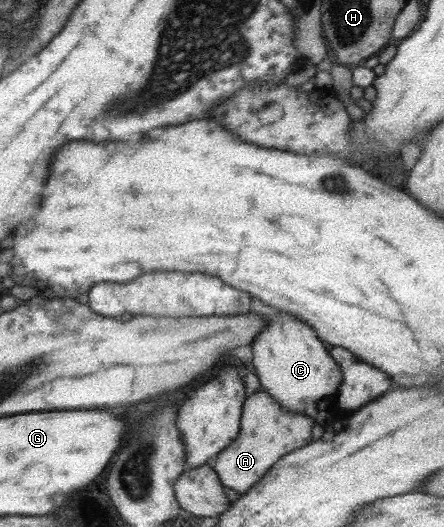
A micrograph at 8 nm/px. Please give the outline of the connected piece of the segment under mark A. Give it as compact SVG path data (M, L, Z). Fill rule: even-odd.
M261 387L254 395L250 395L243 405L238 437L232 441L232 445L227 445L226 449L223 449L209 462L223 487L240 495L253 483L256 483L274 461L278 461L278 457L282 457L284 453L290 453L292 449L308 445L310 431L314 425L314 421L310 417L282 413L278 409L278 405L264 393ZM288 437L292 437L292 439L288 439Z

